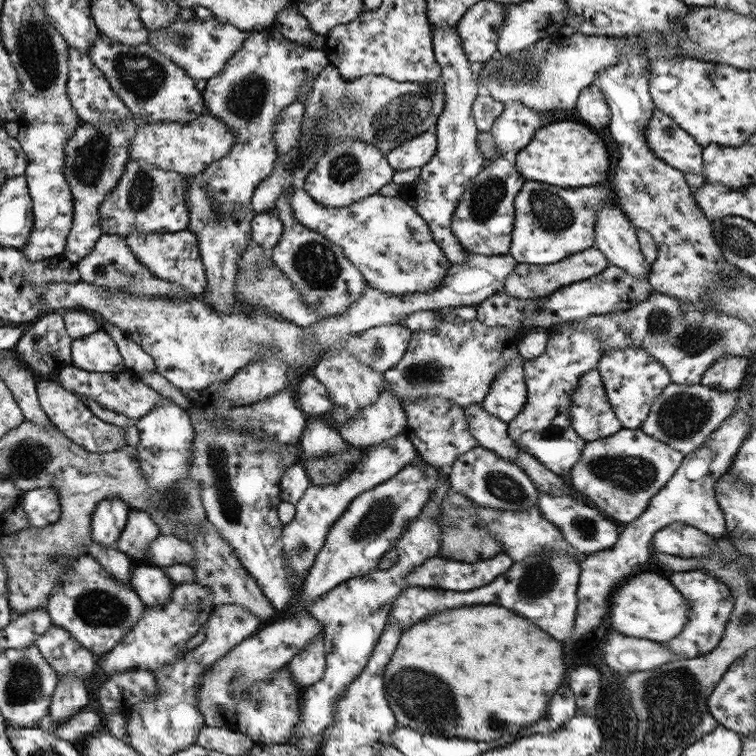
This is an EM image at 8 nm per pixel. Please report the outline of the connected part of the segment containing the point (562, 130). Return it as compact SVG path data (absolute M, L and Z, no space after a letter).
M556 122L540 128L532 142L517 152L514 164L526 181L546 182L560 188L580 188L597 185L608 178L608 152L598 134L582 124Z

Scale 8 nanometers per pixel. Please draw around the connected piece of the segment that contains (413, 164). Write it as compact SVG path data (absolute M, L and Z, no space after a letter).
M424 132L424 134L402 144L399 148L394 148L385 155L385 158L396 173L418 171L432 160L436 150L438 150L436 134Z

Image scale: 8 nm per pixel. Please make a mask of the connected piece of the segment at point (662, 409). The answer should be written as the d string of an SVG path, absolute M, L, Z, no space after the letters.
M671 382L654 399L641 429L648 436L665 442L686 456L698 450L720 424L734 414L735 408L738 406L739 391L740 388L720 392L702 386L701 383L690 386Z

